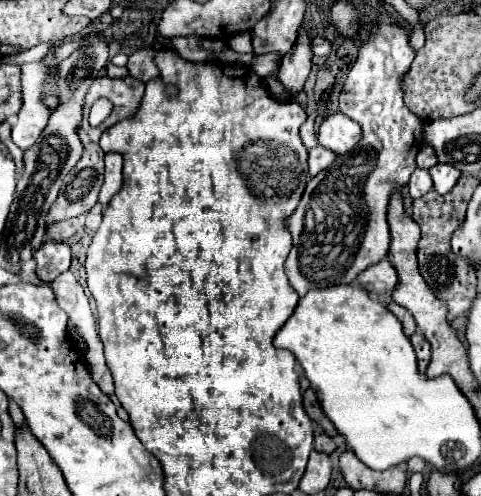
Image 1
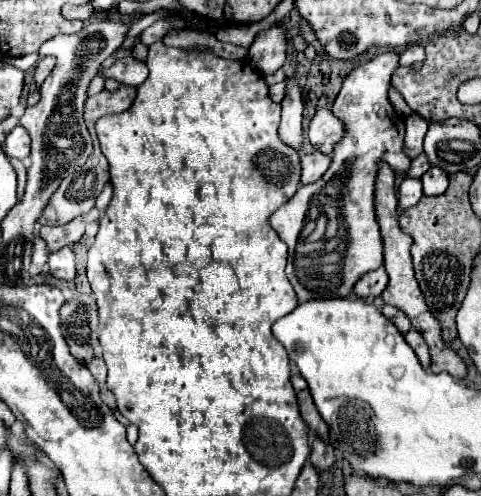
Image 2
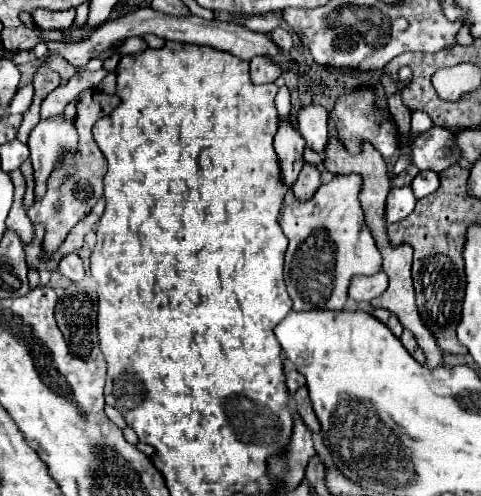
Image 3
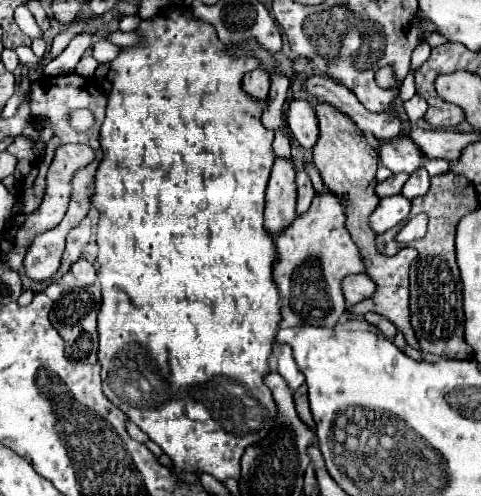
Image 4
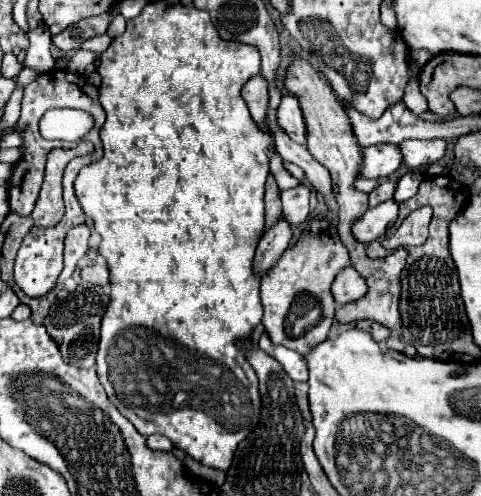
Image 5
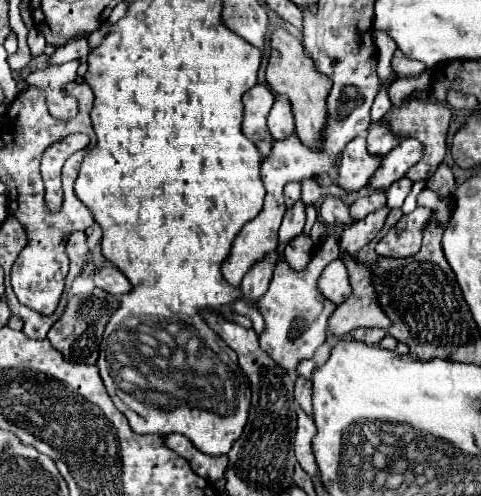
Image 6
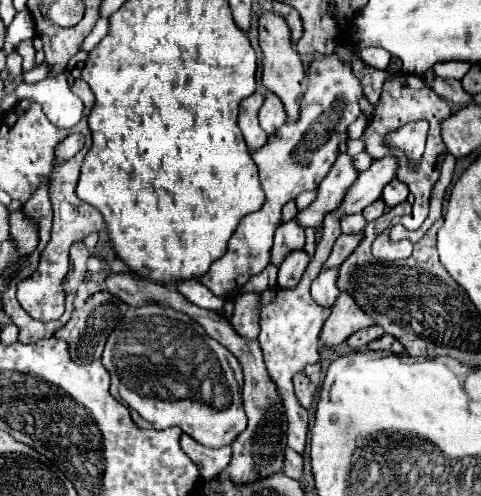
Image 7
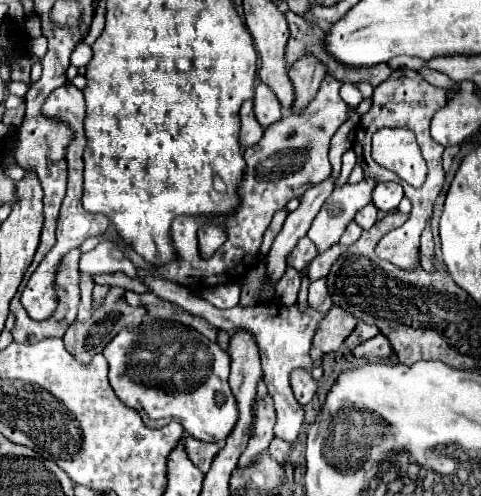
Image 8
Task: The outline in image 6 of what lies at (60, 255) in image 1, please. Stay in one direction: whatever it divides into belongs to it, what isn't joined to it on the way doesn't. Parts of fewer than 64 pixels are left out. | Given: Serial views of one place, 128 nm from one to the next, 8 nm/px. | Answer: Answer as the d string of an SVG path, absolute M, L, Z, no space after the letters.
M106 266L102 268L96 276L94 276L94 282L98 288L104 288L106 292L114 294L114 296L122 296L122 294L128 294L130 292L130 282L128 278L116 268L116 266Z

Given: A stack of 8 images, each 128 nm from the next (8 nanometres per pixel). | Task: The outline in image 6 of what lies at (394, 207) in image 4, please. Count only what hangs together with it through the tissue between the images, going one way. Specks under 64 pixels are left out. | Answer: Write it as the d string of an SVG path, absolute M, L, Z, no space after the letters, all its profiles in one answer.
M382 208L378 212L372 212L368 218L360 220L358 224L346 226L340 236L340 254L356 256L362 246L366 246L384 226L384 220L388 216L388 208Z

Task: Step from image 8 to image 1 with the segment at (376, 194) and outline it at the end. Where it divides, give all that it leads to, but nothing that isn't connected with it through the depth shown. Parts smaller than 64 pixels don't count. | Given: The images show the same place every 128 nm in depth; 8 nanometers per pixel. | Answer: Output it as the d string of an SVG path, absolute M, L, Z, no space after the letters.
M436 164L428 172L434 180L434 190L438 194L448 194L448 190L456 184L456 180L460 176L460 172L452 164Z

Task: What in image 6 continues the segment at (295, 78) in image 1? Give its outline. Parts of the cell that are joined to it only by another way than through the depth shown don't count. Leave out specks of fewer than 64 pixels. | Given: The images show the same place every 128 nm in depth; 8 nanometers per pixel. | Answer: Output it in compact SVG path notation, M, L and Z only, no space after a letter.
M272 252L262 262L252 266L252 270L244 276L244 280L240 284L242 300L246 300L250 304L256 304L260 300L260 296L264 296L264 292L268 290L276 260L278 260L278 252Z

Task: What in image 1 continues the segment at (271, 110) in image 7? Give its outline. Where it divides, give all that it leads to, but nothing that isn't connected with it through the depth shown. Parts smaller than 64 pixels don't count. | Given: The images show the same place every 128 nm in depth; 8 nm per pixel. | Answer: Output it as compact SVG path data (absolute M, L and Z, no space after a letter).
M336 112L324 118L320 132L318 132L318 142L320 146L332 150L334 154L346 154L356 146L360 136L362 136L360 126L348 116Z

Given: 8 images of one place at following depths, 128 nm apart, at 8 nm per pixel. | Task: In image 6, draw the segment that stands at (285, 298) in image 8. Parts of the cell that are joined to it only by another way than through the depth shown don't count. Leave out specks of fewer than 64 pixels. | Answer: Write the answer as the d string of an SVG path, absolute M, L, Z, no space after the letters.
M298 236L294 238L292 242L288 242L284 248L282 248L282 256L284 256L284 262L294 270L294 272L300 272L308 266L308 260L312 260L312 250L314 250L314 244L310 240L310 236Z

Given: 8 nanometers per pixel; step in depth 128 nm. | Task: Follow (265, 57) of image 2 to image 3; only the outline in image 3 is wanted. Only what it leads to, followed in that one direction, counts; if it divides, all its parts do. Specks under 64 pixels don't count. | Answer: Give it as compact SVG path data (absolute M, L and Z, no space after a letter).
M256 56L256 58L250 60L250 78L252 78L254 84L270 84L280 74L282 74L282 70L268 58Z

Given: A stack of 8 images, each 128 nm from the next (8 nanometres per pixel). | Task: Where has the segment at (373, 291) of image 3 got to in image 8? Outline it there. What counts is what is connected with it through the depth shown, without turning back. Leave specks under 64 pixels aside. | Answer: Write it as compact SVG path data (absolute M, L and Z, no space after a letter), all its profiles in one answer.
M320 278L320 280L314 280L310 284L310 294L308 294L308 304L310 308L316 308L318 312L326 314L332 306L332 300L330 300L330 294L326 290L326 280Z

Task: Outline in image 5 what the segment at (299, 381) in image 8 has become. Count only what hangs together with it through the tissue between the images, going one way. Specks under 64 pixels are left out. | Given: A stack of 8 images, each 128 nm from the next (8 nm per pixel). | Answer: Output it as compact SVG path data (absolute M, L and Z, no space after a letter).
M296 382L294 384L294 388L296 388L296 402L298 402L298 408L300 408L300 412L302 412L302 416L304 416L304 420L306 422L310 422L312 420L312 416L310 416L310 410L308 410L308 384L306 382Z

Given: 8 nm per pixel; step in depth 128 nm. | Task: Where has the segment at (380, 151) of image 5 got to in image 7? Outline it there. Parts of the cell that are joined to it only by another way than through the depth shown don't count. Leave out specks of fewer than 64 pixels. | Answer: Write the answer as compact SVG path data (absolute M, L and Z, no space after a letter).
M342 146L342 154L334 162L328 176L318 186L316 200L306 210L300 210L296 214L296 222L300 222L302 228L318 226L322 222L324 214L334 210L342 202L346 190L356 180L356 176L358 174L356 174L356 170L352 166L352 158L346 154L346 146Z

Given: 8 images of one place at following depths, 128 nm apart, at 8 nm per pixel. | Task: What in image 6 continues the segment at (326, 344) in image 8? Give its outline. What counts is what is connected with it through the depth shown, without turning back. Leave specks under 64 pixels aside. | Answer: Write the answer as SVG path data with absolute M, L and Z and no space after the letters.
M344 254L342 258L348 268L352 294L340 306L336 306L328 320L328 330L334 336L346 336L356 328L388 328L390 320L378 308L368 268L356 264L352 256Z

